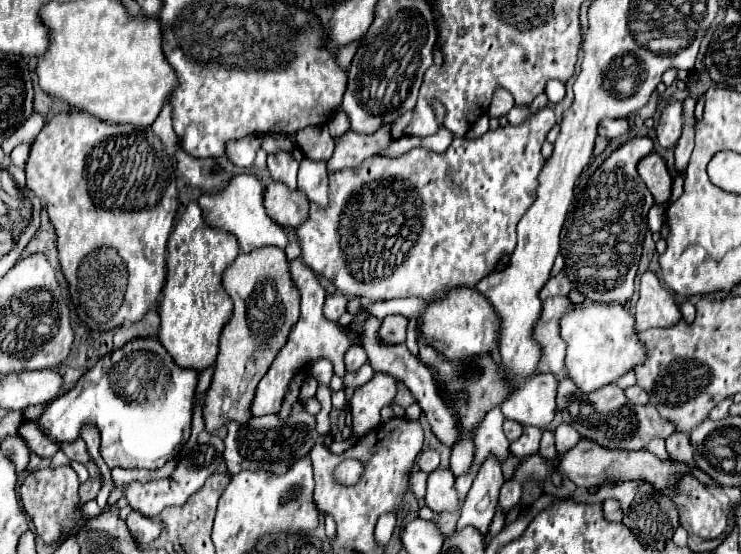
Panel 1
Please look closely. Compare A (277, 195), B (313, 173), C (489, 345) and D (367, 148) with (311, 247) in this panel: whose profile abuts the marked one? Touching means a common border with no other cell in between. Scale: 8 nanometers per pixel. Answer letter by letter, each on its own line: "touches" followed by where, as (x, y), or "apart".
A: touches (306, 218)
B: touches (328, 196)
C: touches (449, 293)
D: touches (357, 167)

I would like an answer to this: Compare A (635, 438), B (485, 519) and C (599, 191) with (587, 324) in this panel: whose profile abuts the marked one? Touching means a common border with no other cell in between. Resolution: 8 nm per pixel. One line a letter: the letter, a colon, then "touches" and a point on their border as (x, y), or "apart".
A: touches (584, 390)
B: apart
C: touches (606, 303)

